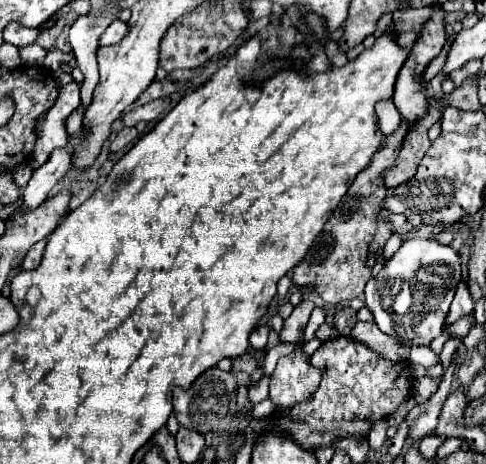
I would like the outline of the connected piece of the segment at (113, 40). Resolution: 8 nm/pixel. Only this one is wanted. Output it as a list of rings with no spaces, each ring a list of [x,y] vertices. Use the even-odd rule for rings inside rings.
[[[116,19],[114,20],[102,34],[99,45],[109,46],[114,45],[122,41],[122,39],[127,35],[127,31],[129,31],[129,26],[127,23]]]

